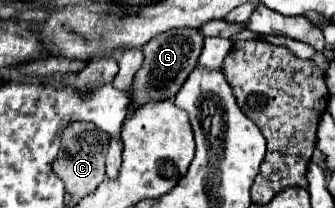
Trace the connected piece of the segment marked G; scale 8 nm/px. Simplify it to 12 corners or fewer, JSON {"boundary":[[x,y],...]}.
{"boundary":[[201,29],[167,31],[145,47],[133,107],[175,99],[195,69]]}

